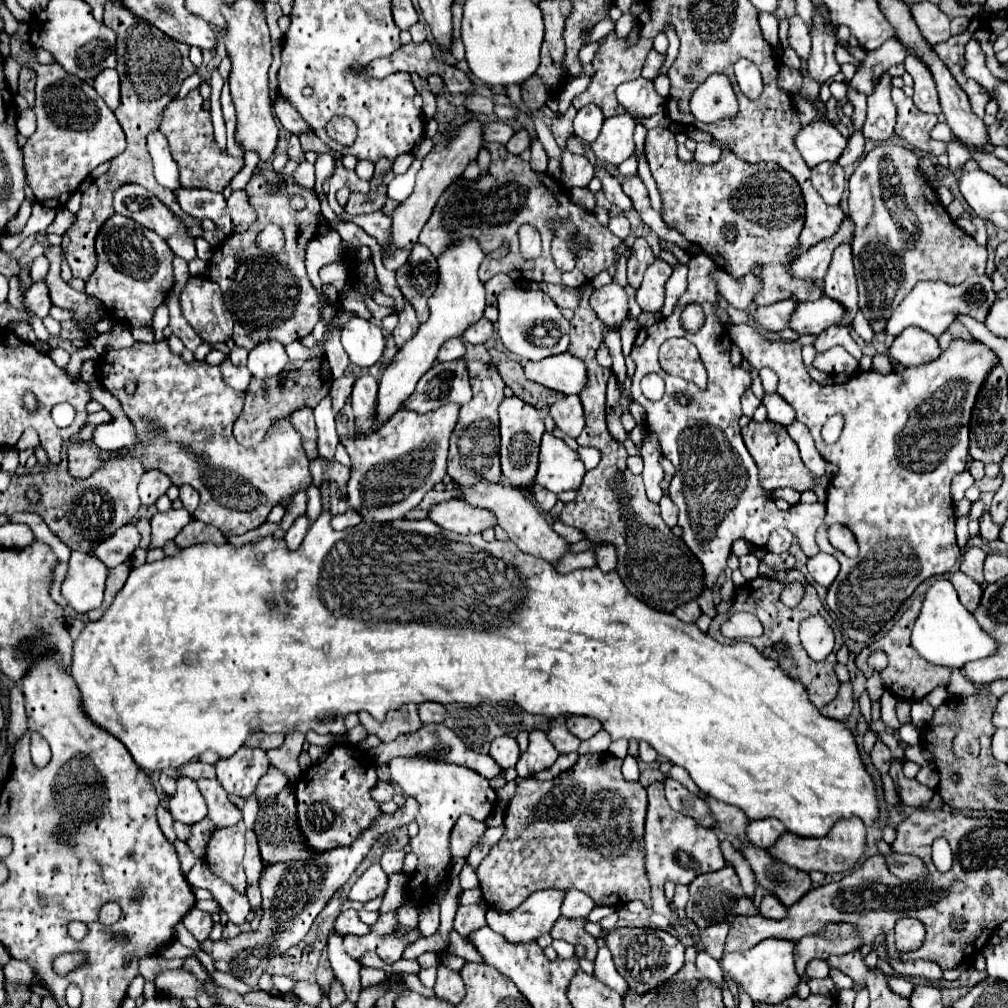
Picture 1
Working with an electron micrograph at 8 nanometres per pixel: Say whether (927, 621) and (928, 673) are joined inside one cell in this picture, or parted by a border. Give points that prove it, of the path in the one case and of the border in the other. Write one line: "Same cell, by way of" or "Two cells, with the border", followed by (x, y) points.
Two cells, with the border (924, 594), (920, 613), (911, 631), (911, 645), (923, 659), (930, 661), (933, 665), (942, 665), (943, 667), (950, 668)

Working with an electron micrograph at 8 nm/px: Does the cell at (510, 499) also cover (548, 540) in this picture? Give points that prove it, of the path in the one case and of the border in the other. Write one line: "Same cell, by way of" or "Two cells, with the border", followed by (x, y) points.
Same cell, by way of (530, 520)

